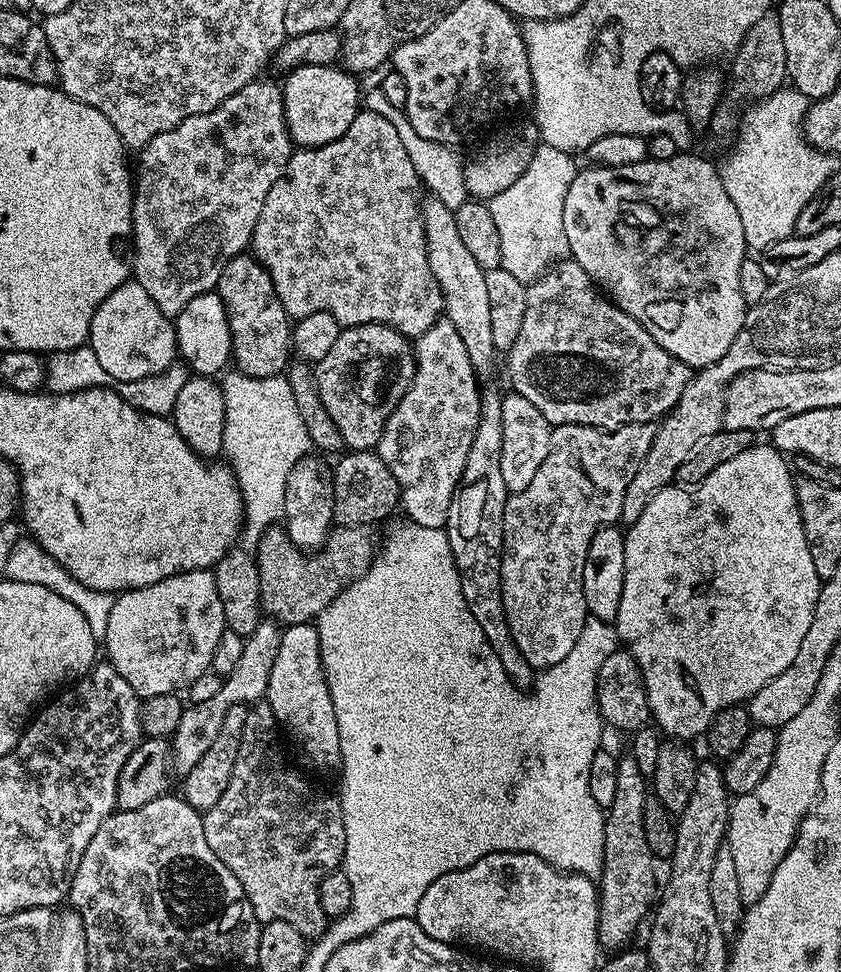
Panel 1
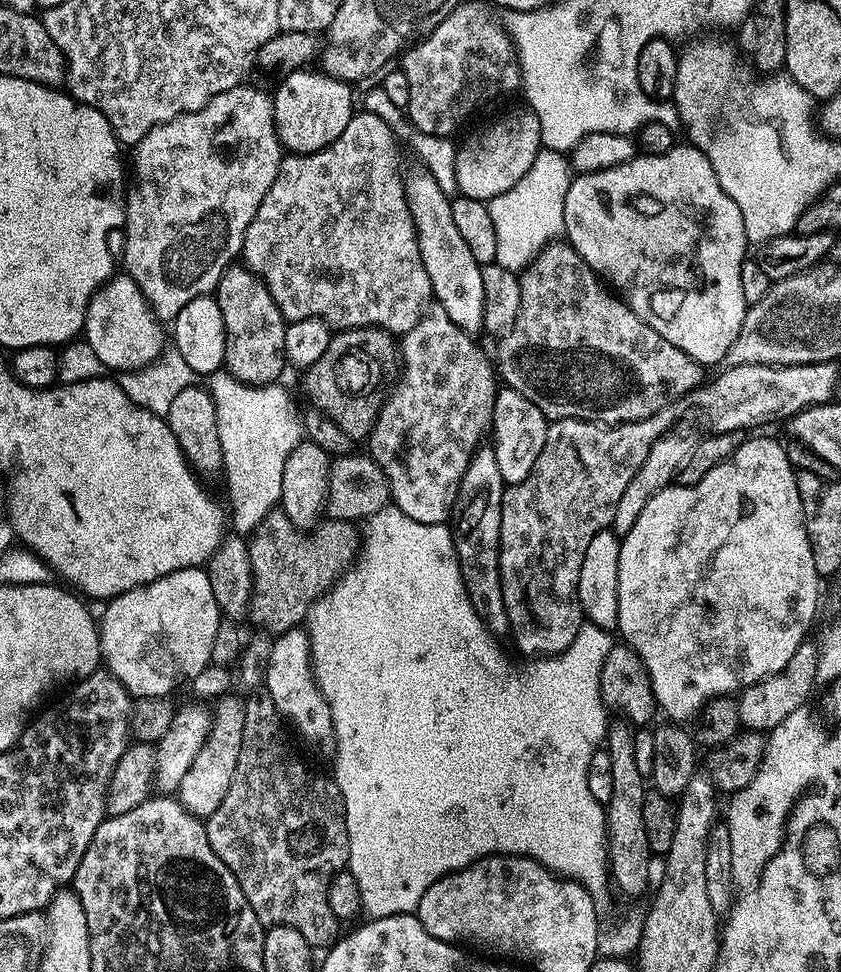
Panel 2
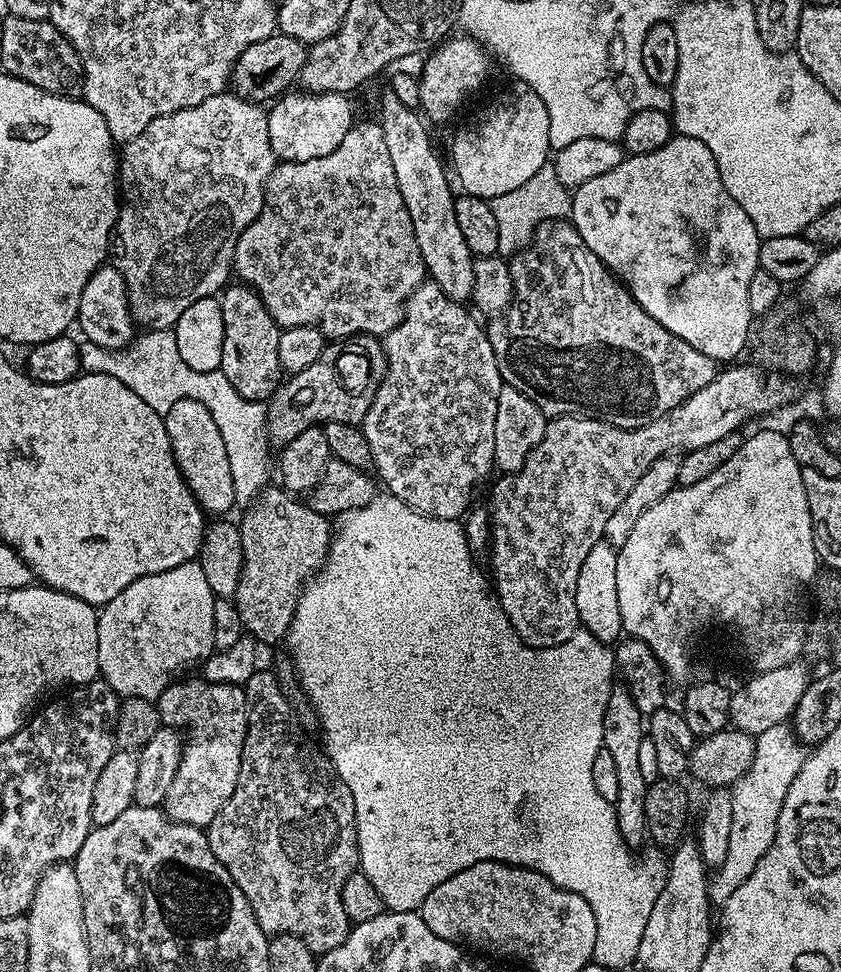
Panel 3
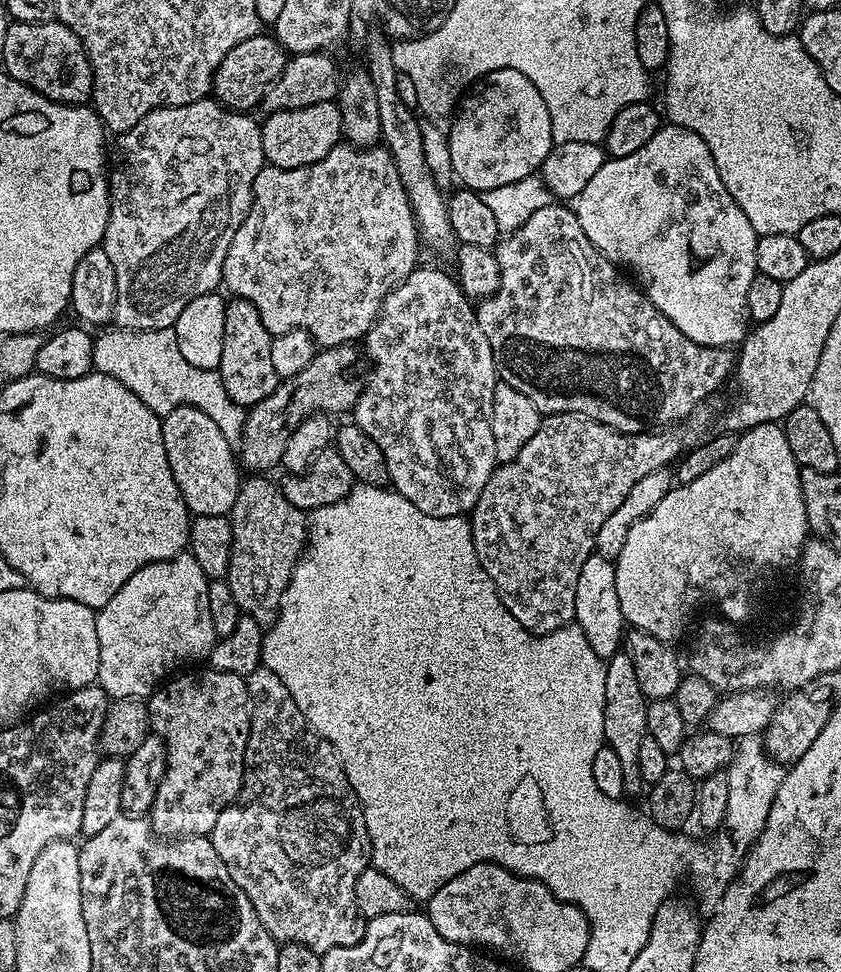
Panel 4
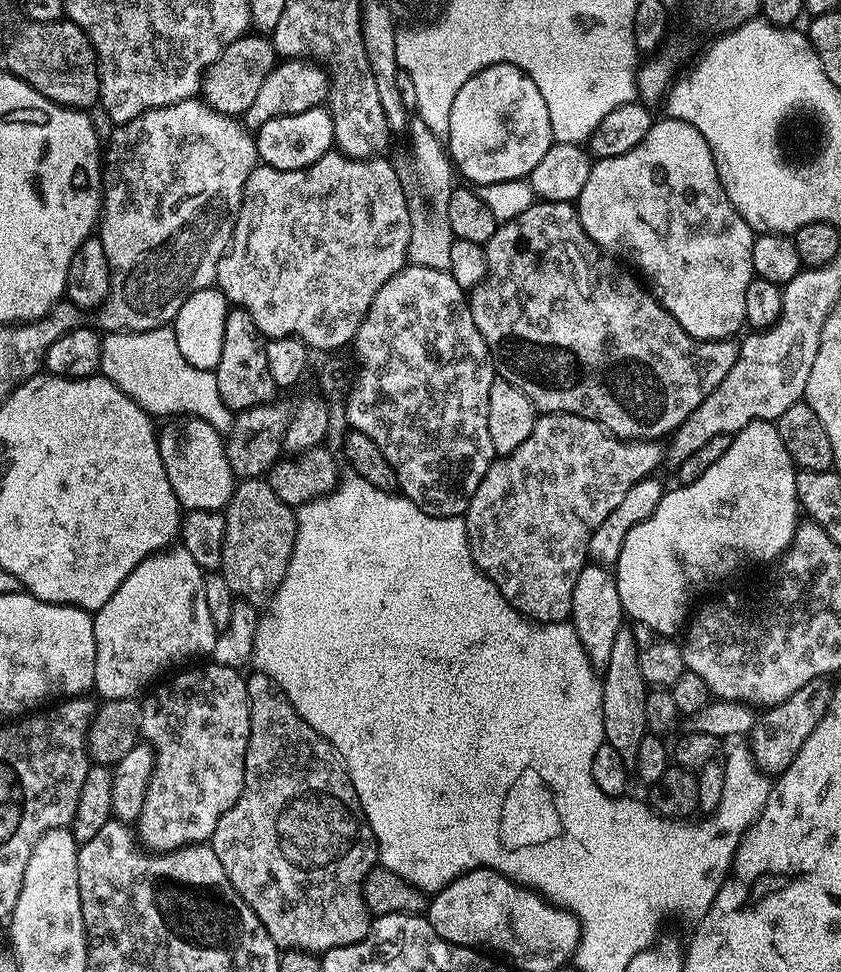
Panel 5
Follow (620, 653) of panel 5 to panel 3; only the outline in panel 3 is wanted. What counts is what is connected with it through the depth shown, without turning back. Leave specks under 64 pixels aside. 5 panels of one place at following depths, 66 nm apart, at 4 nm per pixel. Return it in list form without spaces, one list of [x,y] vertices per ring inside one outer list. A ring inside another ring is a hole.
[[[622,684],[615,685],[607,700],[606,710],[603,712],[603,748],[613,756],[614,770],[617,771],[618,798],[613,808],[618,818],[619,832],[632,848],[638,847],[642,838],[644,840],[646,836],[644,802],[649,785],[643,779],[639,767],[639,749],[645,737],[644,715],[637,708],[628,689]]]

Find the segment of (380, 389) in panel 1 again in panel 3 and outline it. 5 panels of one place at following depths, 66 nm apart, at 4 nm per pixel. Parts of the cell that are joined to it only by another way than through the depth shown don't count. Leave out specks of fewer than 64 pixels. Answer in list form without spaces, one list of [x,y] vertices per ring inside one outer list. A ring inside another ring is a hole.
[[[350,336],[325,343],[318,362],[306,366],[306,370],[291,373],[271,396],[267,405],[269,441],[276,446],[289,444],[302,434],[302,430],[323,426],[330,420],[363,425],[387,369],[384,350],[377,337]]]

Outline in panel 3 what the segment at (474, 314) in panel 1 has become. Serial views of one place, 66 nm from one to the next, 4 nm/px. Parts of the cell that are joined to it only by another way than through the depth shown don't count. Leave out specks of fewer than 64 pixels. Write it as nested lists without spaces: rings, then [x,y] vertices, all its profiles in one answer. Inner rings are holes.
[[[384,90],[380,96],[378,123],[382,138],[386,138],[390,163],[394,165],[394,178],[398,178],[398,190],[402,190],[402,202],[406,202],[410,222],[414,226],[414,238],[422,254],[425,273],[430,277],[431,283],[442,286],[444,293],[452,300],[471,301],[474,290],[474,257],[470,246],[466,246],[466,238],[462,238],[458,218],[454,218],[456,196],[448,185],[449,173],[446,171],[445,161],[444,164],[440,161],[436,148],[428,137],[429,125],[417,109],[402,106],[400,99],[390,90]]]

